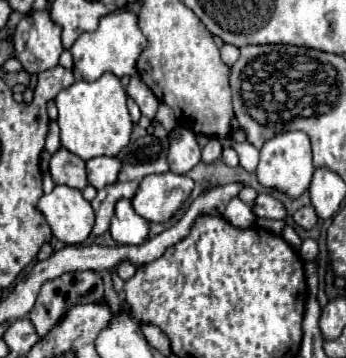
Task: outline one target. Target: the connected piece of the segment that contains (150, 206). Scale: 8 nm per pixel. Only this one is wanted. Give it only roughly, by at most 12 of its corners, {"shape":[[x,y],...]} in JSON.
{"shape":[[147,175],[131,199],[165,223],[193,189],[187,175]]}

